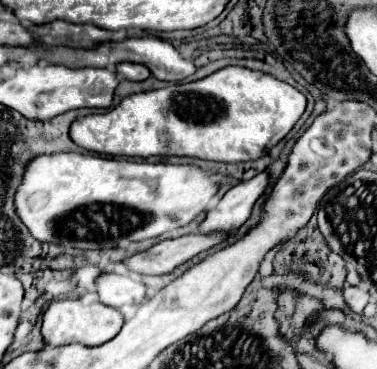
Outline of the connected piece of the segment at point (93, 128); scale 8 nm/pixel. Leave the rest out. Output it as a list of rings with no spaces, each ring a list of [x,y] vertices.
[[[228,65],[198,81],[168,83],[156,91],[128,95],[106,113],[76,119],[70,137],[86,151],[110,157],[178,155],[240,163],[266,155],[288,135],[304,109],[306,97],[286,81],[262,71]]]

